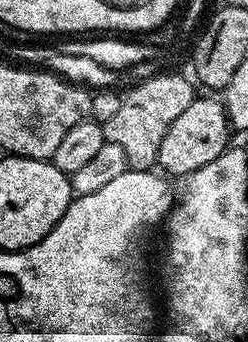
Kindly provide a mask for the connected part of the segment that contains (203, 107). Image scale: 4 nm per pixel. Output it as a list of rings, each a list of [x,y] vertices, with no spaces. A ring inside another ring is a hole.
[[[195,97],[192,105],[188,105],[188,109],[184,109],[184,113],[180,113],[180,117],[176,117],[176,121],[172,121],[172,125],[168,125],[168,133],[164,133],[164,141],[160,141],[157,162],[157,166],[163,167],[161,170],[167,176],[181,177],[192,173],[196,169],[216,161],[216,157],[220,157],[228,150],[232,128],[229,121],[226,120],[225,106],[217,98],[214,99]]]

